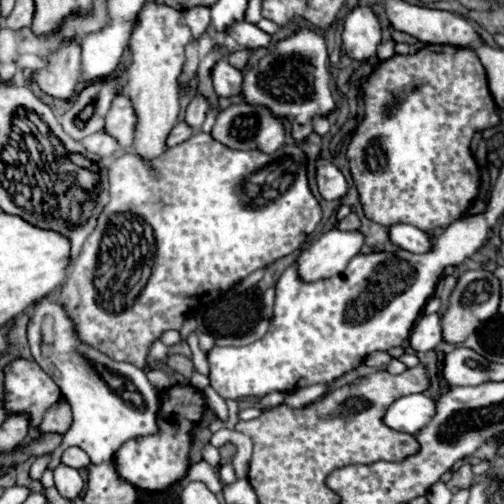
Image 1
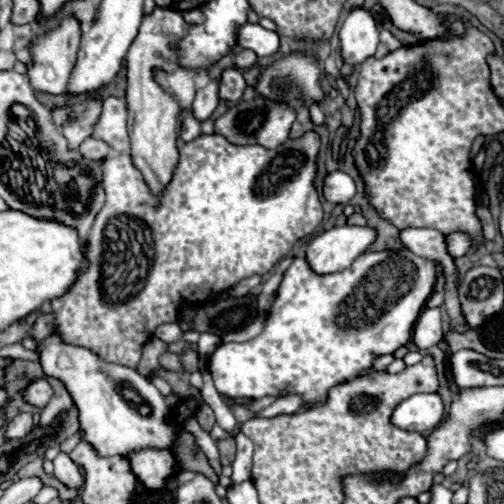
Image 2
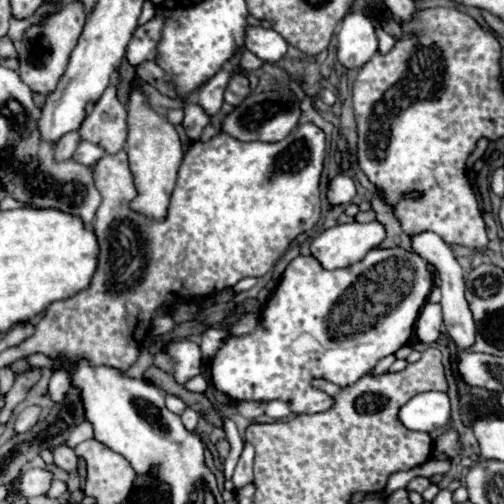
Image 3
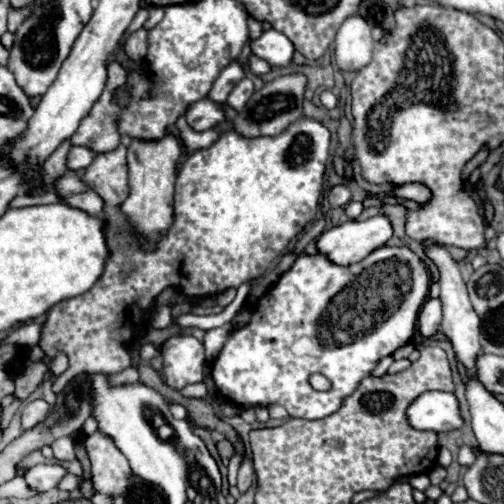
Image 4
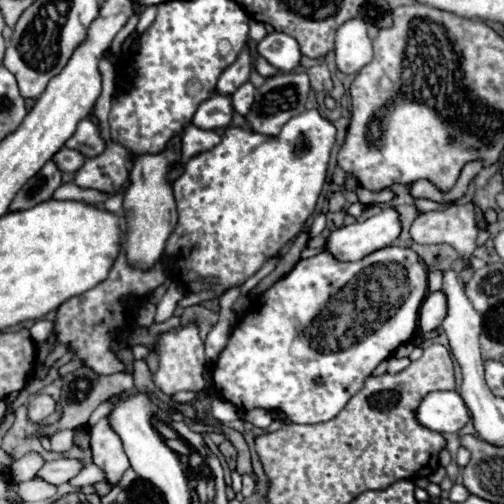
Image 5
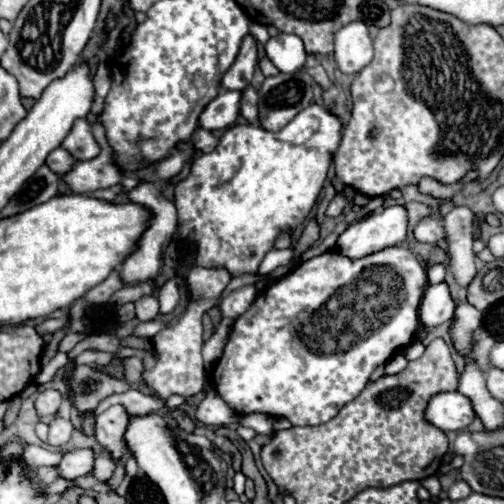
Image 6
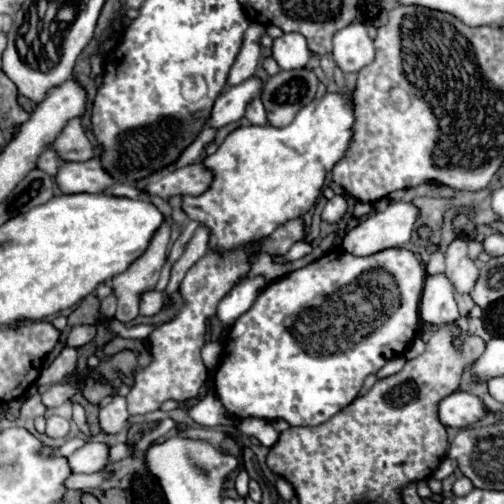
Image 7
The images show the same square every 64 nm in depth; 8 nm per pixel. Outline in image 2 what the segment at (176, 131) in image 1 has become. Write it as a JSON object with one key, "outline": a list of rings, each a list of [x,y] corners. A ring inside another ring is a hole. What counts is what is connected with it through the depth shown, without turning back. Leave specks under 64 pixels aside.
{"outline":[[[186,112],[182,126],[178,130],[178,142],[188,142],[188,140],[194,140],[196,136],[200,136],[200,122],[192,120],[192,114]]]}

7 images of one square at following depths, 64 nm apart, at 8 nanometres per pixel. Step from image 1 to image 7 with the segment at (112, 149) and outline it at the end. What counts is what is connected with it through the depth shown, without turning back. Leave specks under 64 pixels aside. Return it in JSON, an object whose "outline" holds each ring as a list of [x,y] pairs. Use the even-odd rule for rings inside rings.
{"outline":[[[46,150],[42,156],[40,156],[40,160],[38,160],[38,168],[40,170],[44,170],[44,172],[48,172],[50,176],[56,176],[56,172],[58,172],[58,168],[64,164],[64,160],[56,154],[56,150]]]}

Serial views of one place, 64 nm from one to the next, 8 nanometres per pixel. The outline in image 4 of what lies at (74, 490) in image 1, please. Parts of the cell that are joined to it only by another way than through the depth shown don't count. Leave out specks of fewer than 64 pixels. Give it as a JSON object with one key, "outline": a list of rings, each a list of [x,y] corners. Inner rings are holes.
{"outline":[[[60,438],[52,444],[52,450],[54,450],[54,458],[60,460],[60,462],[70,462],[76,458],[74,454],[74,440],[72,438]]]}

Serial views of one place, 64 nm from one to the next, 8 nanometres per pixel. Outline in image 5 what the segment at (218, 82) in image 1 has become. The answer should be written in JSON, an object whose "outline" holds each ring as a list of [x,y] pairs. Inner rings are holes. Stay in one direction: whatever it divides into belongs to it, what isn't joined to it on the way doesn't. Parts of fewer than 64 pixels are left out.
{"outline":[[[244,82],[234,94],[232,94],[232,106],[234,106],[234,110],[238,112],[238,114],[242,114],[242,116],[246,116],[246,112],[248,112],[248,108],[252,106],[252,100],[254,100],[254,86],[252,86],[252,82]]]}

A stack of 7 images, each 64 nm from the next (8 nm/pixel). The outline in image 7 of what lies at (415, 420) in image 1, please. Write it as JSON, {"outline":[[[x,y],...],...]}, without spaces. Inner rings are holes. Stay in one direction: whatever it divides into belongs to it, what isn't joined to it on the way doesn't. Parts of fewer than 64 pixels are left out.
{"outline":[[[452,392],[438,404],[438,418],[446,428],[468,428],[484,416],[486,410],[482,400],[470,392]]]}

